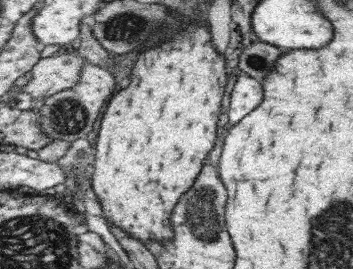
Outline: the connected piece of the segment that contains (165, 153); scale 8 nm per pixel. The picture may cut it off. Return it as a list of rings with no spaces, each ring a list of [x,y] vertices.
[[[178,20],[173,32],[169,32],[172,33],[172,41],[164,41],[160,47],[148,47],[136,55],[130,71],[130,83],[116,93],[112,92],[96,135],[90,186],[102,210],[101,216],[108,224],[142,244],[172,240],[168,217],[182,193],[189,191],[200,174],[204,157],[216,141],[216,121],[227,71],[223,54],[220,59],[210,45],[210,29],[202,25],[200,22],[192,24]]]

